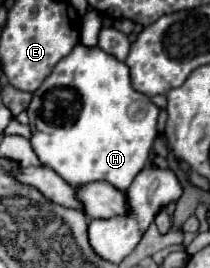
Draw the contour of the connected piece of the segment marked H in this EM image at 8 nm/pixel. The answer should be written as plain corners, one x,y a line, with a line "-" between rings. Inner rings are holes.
77,44
71,54
53,68
41,88
33,92
27,112
33,130
31,146
35,154
45,166
53,168
71,186
87,186
91,182
103,180
125,192
135,176
147,166
153,140
157,138
159,108
145,94
133,90
127,64
105,54
97,46
85,48

